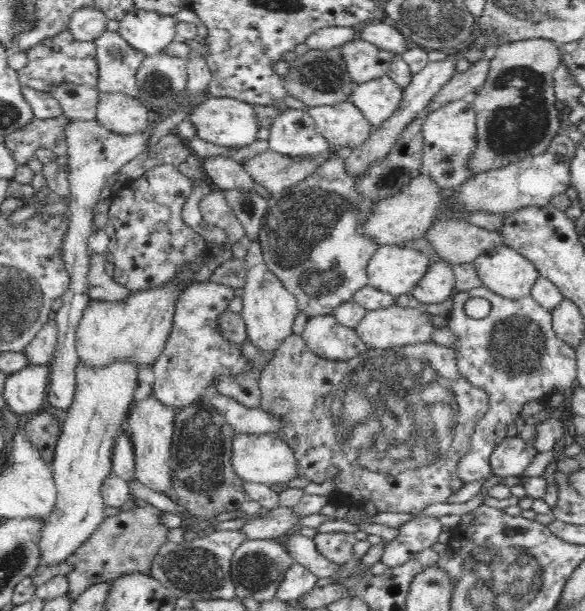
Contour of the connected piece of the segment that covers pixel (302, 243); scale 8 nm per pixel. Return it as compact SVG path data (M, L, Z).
M333 153L306 180L270 198L266 216L263 216L259 243L267 267L297 297L298 310L308 318L333 315L340 303L353 300L355 292L368 282L366 266L371 256L377 252L378 244L368 236L359 236L358 226L371 216L373 206L365 202L365 198L360 196L354 186L354 178L345 171L345 155Z

